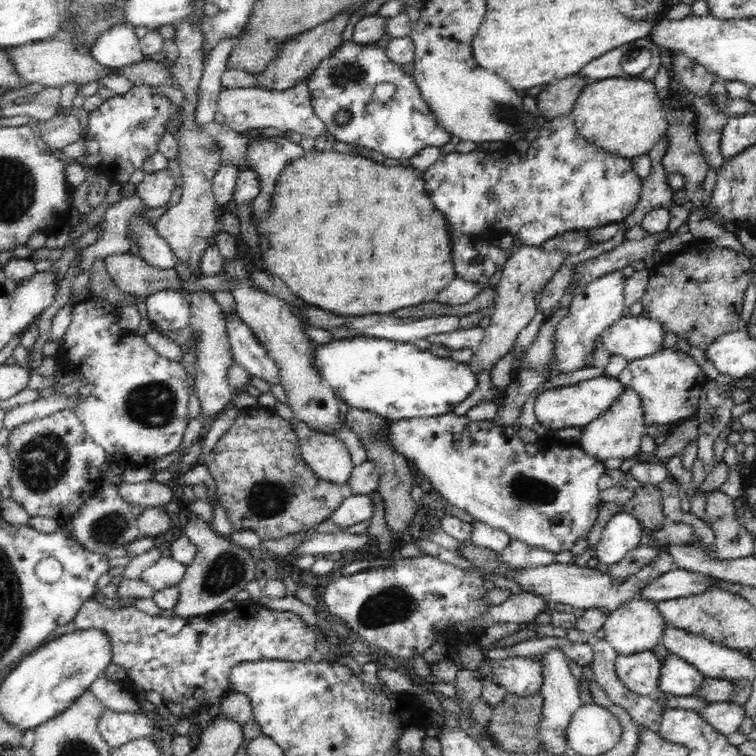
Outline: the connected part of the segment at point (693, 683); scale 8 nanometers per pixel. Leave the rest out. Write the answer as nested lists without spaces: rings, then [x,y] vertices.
[[[668,653],[660,662],[658,689],[674,696],[690,696],[702,686],[705,677],[677,654]]]

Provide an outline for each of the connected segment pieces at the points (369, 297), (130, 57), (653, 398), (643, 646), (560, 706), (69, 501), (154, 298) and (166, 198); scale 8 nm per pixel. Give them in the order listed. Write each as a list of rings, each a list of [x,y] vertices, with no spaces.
[[[327,147],[323,150],[312,149],[304,155],[300,155],[282,168],[276,178],[274,196],[272,196],[272,208],[268,218],[260,224],[258,228],[259,242],[264,250],[264,260],[261,255],[252,255],[262,270],[268,270],[272,274],[278,274],[296,296],[300,296],[304,302],[320,306],[324,310],[332,310],[336,314],[348,314],[348,316],[362,316],[362,314],[390,314],[398,308],[408,308],[416,306],[428,300],[434,300],[436,294],[456,278],[454,272],[454,262],[452,262],[452,240],[450,232],[446,226],[446,217],[436,210],[436,206],[430,202],[426,188],[424,188],[424,173],[412,166],[404,164],[386,166],[384,163],[372,161],[361,155],[350,155],[336,151],[334,148]]]
[[[126,23],[111,26],[97,38],[96,42],[94,42],[91,56],[94,58],[95,62],[99,63],[100,67],[106,69],[108,76],[122,76],[126,68],[137,65],[138,62],[142,62],[146,59],[139,43],[141,38],[138,38],[134,28],[135,26]]]
[[[662,348],[652,356],[629,361],[617,378],[642,398],[647,425],[677,423],[696,416],[702,388],[709,381],[694,358],[676,348]]]
[[[637,598],[610,612],[603,629],[610,646],[627,655],[651,651],[659,643],[665,624],[656,603]]]
[[[550,649],[545,654],[545,683],[541,686],[540,695],[542,695],[542,715],[539,718],[540,723],[540,738],[544,744],[544,752],[552,752],[552,754],[562,754],[566,750],[566,732],[569,728],[570,719],[574,712],[582,706],[582,701],[579,700],[578,682],[572,675],[570,670],[569,658],[560,649]]]
[[[64,409],[46,418],[28,419],[14,426],[9,434],[7,449],[12,459],[11,499],[32,516],[48,516],[64,524],[86,504],[103,484],[100,467],[108,460],[106,451],[86,432],[82,421],[73,410]]]
[[[178,289],[155,291],[146,298],[147,316],[150,323],[162,332],[184,330],[192,319],[189,295]]]
[[[169,170],[164,172],[146,173],[137,185],[137,196],[144,208],[162,208],[170,202],[175,188],[175,180]]]

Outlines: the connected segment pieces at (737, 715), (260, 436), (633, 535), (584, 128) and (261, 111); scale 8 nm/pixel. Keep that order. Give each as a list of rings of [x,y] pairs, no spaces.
[[[720,701],[709,704],[704,709],[700,710],[700,717],[706,723],[712,725],[720,734],[725,737],[738,731],[738,728],[746,718],[744,706],[732,701]]]
[[[256,406],[239,410],[233,425],[219,438],[202,463],[214,478],[216,498],[228,511],[233,529],[252,530],[262,541],[294,536],[313,529],[330,518],[345,499],[339,484],[322,480],[304,463],[293,422],[280,417],[272,409],[264,410]]]
[[[622,510],[616,513],[604,526],[602,530],[602,538],[596,547],[595,557],[600,565],[612,566],[624,559],[624,556],[630,553],[634,548],[638,548],[638,544],[642,542],[642,525],[639,520],[632,514]]]
[[[608,78],[590,82],[570,112],[578,132],[600,149],[633,159],[649,154],[670,126],[654,81],[639,78]]]
[[[298,82],[285,93],[270,93],[266,89],[253,88],[230,88],[224,89],[218,94],[216,106],[218,113],[224,115],[226,124],[234,132],[245,132],[262,128],[278,129],[280,131],[299,132],[304,137],[314,141],[320,136],[328,136],[333,141],[324,122],[316,117],[312,109],[312,99],[308,93],[307,82]]]

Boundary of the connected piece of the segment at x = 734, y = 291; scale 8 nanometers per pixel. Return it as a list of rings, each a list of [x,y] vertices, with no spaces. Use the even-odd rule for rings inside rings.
[[[694,246],[698,262],[682,262],[684,254],[666,253],[649,269],[641,303],[647,316],[661,322],[666,331],[687,340],[694,348],[704,348],[720,336],[742,328],[740,314],[744,294],[752,282],[750,257],[730,247]]]

